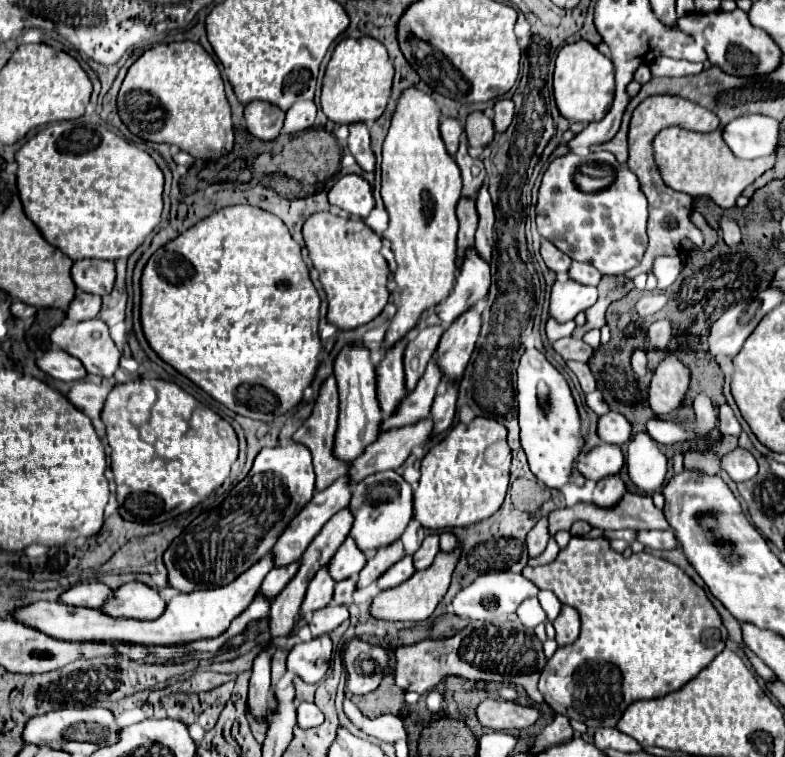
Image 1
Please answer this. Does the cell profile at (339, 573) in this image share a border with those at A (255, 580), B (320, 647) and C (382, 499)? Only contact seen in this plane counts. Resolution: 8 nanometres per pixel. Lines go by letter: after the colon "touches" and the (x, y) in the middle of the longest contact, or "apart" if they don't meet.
A: apart
B: apart
C: touches (357, 545)

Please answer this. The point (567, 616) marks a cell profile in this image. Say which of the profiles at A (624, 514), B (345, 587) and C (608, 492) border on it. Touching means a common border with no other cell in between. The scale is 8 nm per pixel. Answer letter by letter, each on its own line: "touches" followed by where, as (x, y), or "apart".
A: apart
B: apart
C: apart

